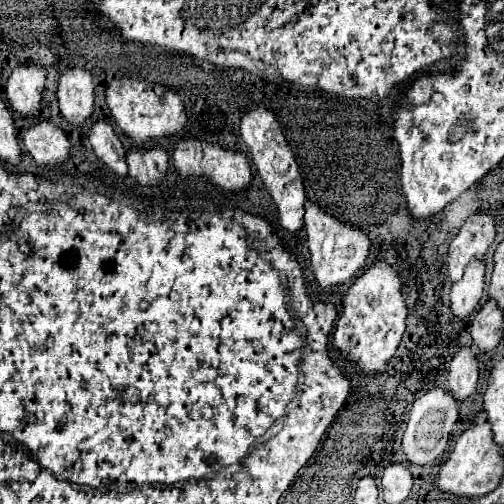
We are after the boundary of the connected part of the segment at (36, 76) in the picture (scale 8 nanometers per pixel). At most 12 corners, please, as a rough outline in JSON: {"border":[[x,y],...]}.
{"border":[[16,65],[6,83],[12,111],[38,115],[44,67]]}

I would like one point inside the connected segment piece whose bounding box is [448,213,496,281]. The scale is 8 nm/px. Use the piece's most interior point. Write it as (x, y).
(478, 232)

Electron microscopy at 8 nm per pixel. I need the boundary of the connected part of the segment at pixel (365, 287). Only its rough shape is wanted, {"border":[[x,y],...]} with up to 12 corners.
{"border":[[376,259],[354,279],[332,343],[384,371],[408,311],[402,281]]}

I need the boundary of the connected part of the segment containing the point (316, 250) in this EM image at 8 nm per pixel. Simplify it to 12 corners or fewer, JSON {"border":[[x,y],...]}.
{"border":[[308,197],[304,229],[320,289],[360,275],[368,235]]}

